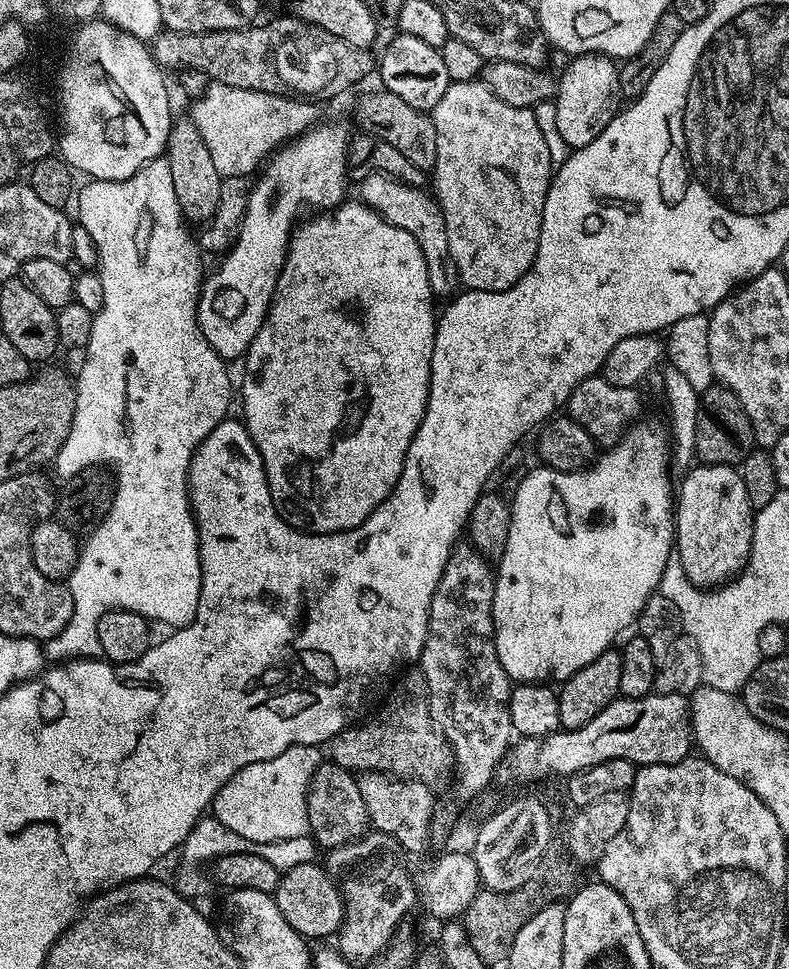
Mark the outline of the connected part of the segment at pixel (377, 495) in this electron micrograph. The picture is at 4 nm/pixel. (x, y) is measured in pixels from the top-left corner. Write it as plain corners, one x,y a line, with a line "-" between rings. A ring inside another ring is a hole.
361,201
344,202
328,214
316,216
293,229
289,240
288,256
280,271
275,292
268,308
268,316
251,343
250,353
244,358
246,370
242,382
244,428
253,441
267,471
268,489
278,514
288,525
311,534
321,531
348,531
358,527
375,510
380,501
392,492
401,470
409,444
416,436
428,407
430,362
435,350
436,310
432,308
430,267
417,240
408,232
395,227
-
268,333
268,360
256,360
253,355
263,344

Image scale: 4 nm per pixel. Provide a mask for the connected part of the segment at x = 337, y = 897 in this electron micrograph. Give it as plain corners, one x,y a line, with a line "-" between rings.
302,863
299,866
291,867
288,872
281,875
274,893
279,913
285,915
287,924
307,940
326,938
330,934
335,935
344,919
344,902
339,885
332,879
325,867
323,870
321,866
319,863

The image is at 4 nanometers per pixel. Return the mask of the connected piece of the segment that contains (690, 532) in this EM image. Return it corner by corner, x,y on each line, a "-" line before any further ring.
700,464
693,467
688,474
689,476
678,484
678,495
674,500
675,507
680,510
684,508
685,512
684,521
680,520
676,524
675,535
682,542
696,542
698,539
734,542
734,557
737,562
748,560
746,550
752,550
754,511
750,498
747,497
743,475
730,464

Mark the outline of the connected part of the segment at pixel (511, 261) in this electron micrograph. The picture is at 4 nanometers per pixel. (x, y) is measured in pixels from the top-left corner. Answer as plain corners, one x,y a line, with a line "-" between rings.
467,80
466,82
451,81
443,91
442,99
434,102
430,112
435,122
436,130
436,162
432,169
432,175
438,180
456,180
456,190
444,190
438,195
438,203
447,219
447,244
449,248
449,259
454,262
456,270
465,283
464,286
471,291
479,292
501,292
518,283
532,267
533,260
537,254
537,246
541,234
541,216
545,208
546,194
548,193
551,179
554,175
554,167
551,164
550,152
546,145
543,130
537,113
530,108
512,107
502,102
494,93
480,80

